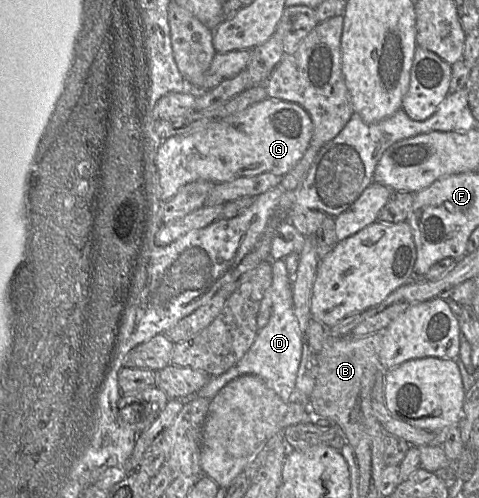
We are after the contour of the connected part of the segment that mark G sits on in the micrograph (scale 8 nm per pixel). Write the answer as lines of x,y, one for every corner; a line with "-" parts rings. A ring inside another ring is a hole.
265,98
199,132
162,140
156,155
161,201
171,199
182,186
197,180
222,183
266,172
283,177
302,159
312,135
311,117
302,106

